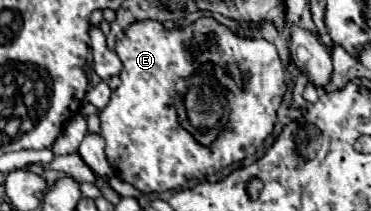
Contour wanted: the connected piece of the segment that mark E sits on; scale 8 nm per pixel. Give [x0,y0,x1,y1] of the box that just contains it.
[101,18,287,194]

